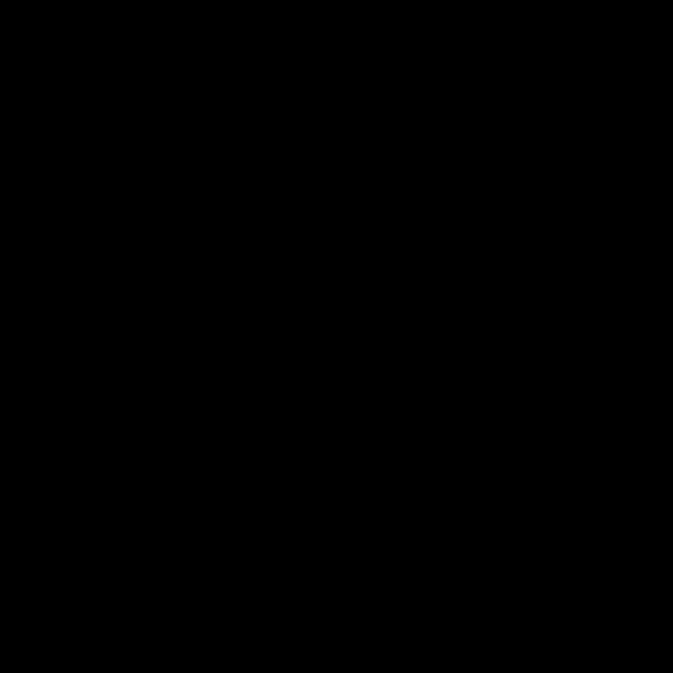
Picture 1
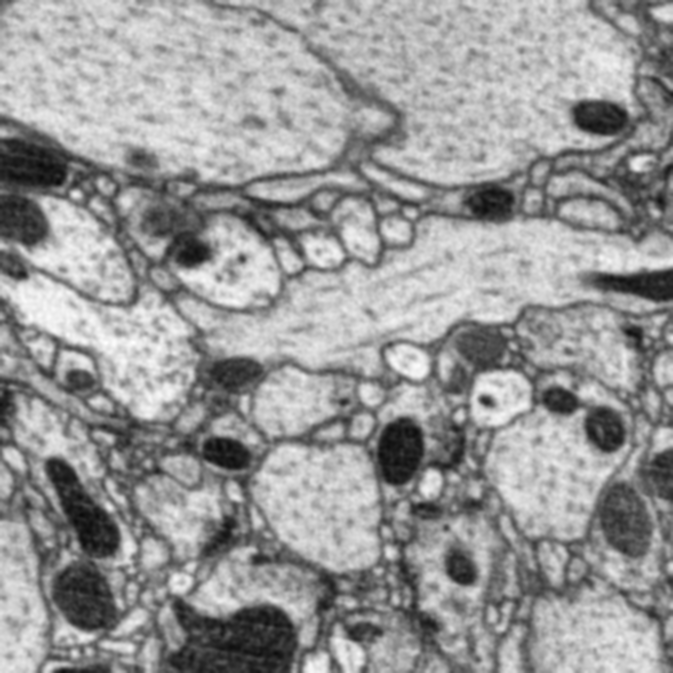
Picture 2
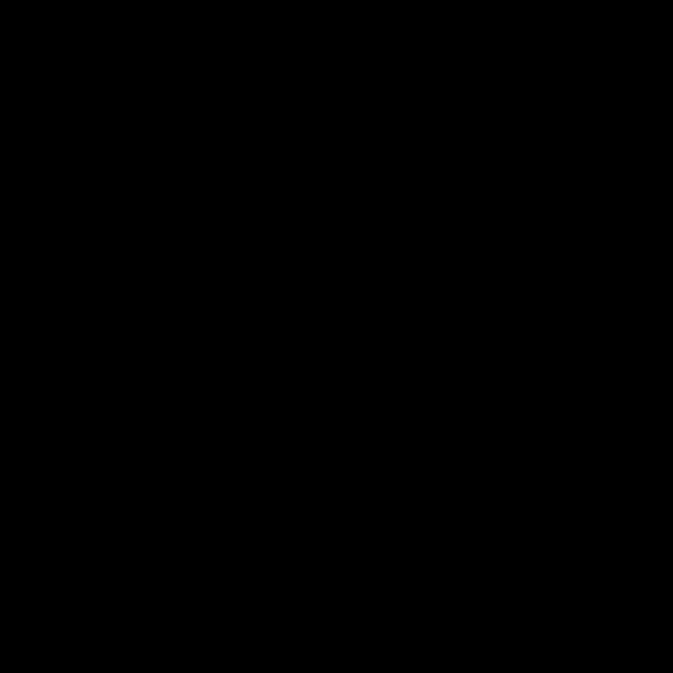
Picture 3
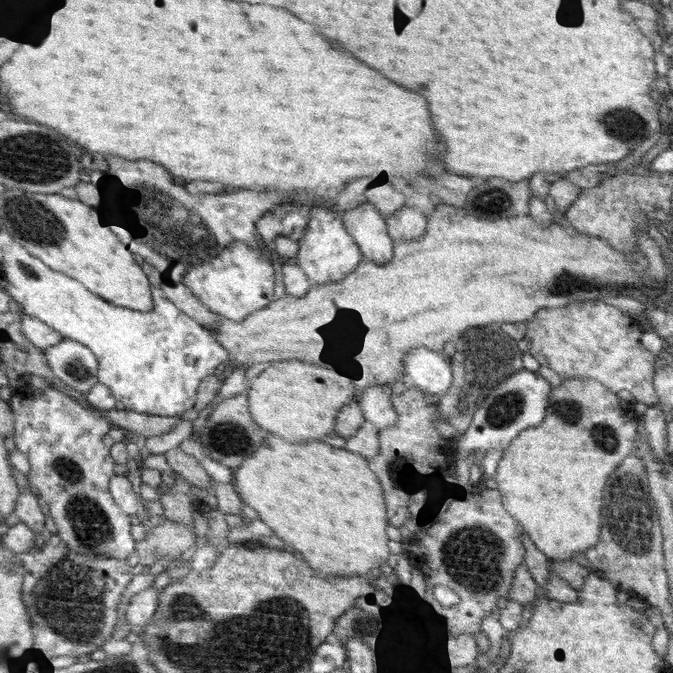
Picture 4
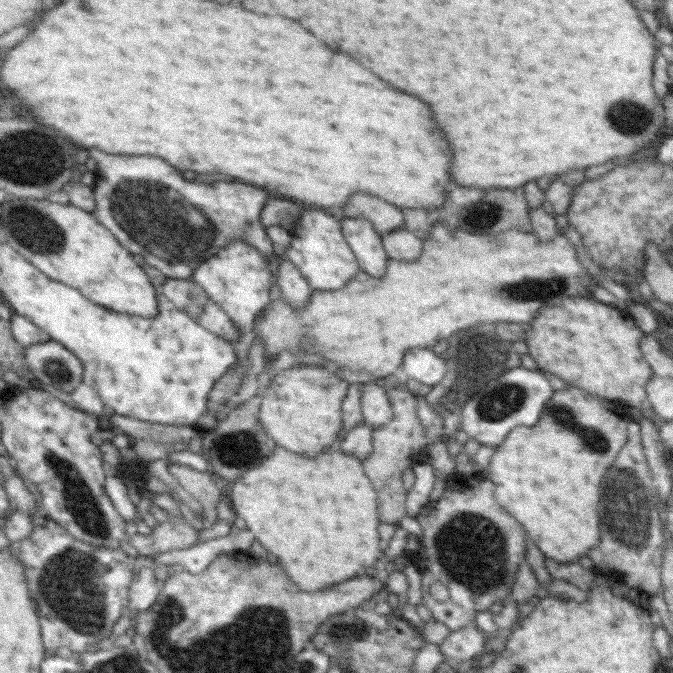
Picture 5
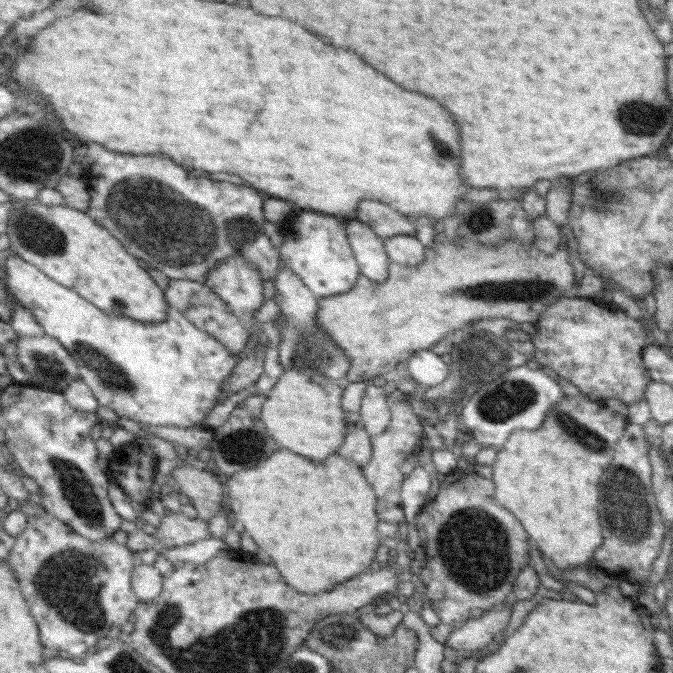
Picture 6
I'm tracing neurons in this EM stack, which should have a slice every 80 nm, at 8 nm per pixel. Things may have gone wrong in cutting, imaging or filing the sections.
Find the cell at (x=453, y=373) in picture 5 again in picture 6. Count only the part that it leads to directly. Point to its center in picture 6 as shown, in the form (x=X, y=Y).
(x=478, y=358)

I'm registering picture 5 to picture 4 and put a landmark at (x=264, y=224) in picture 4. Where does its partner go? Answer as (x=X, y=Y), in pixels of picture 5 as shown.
(x=262, y=215)

